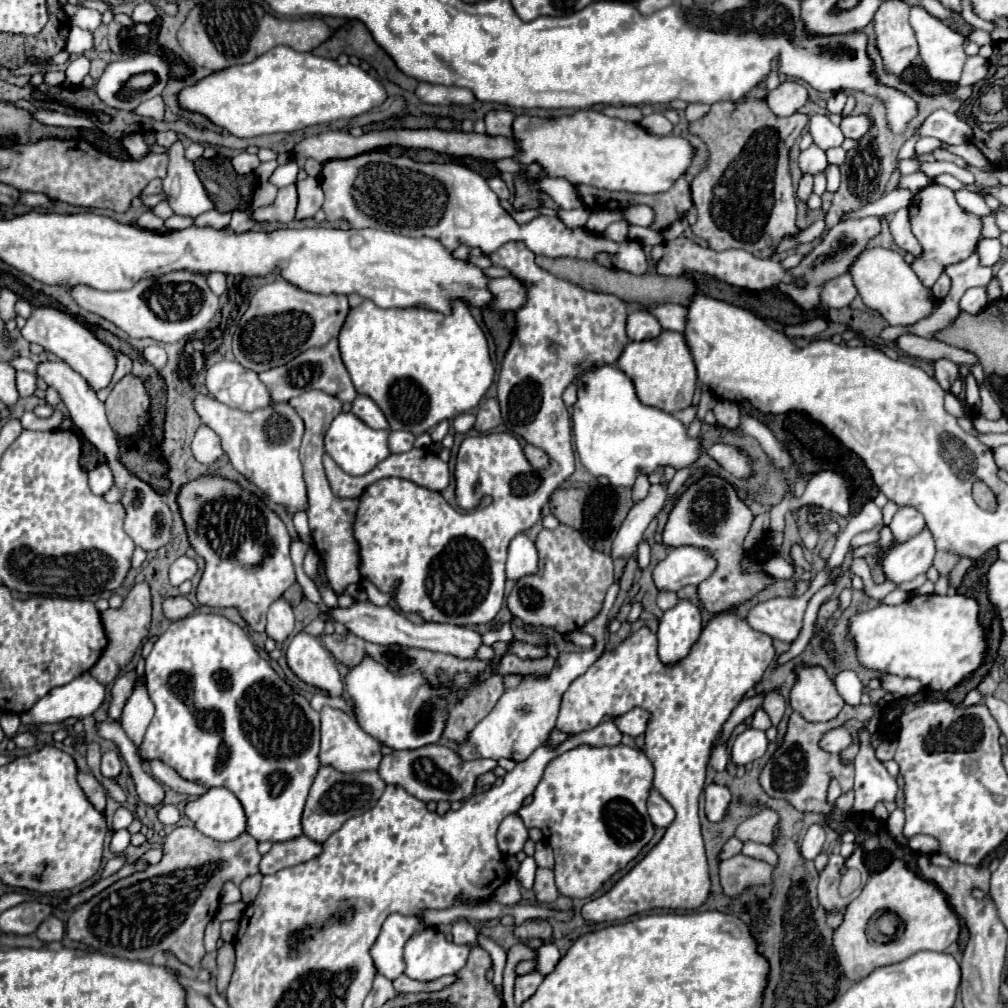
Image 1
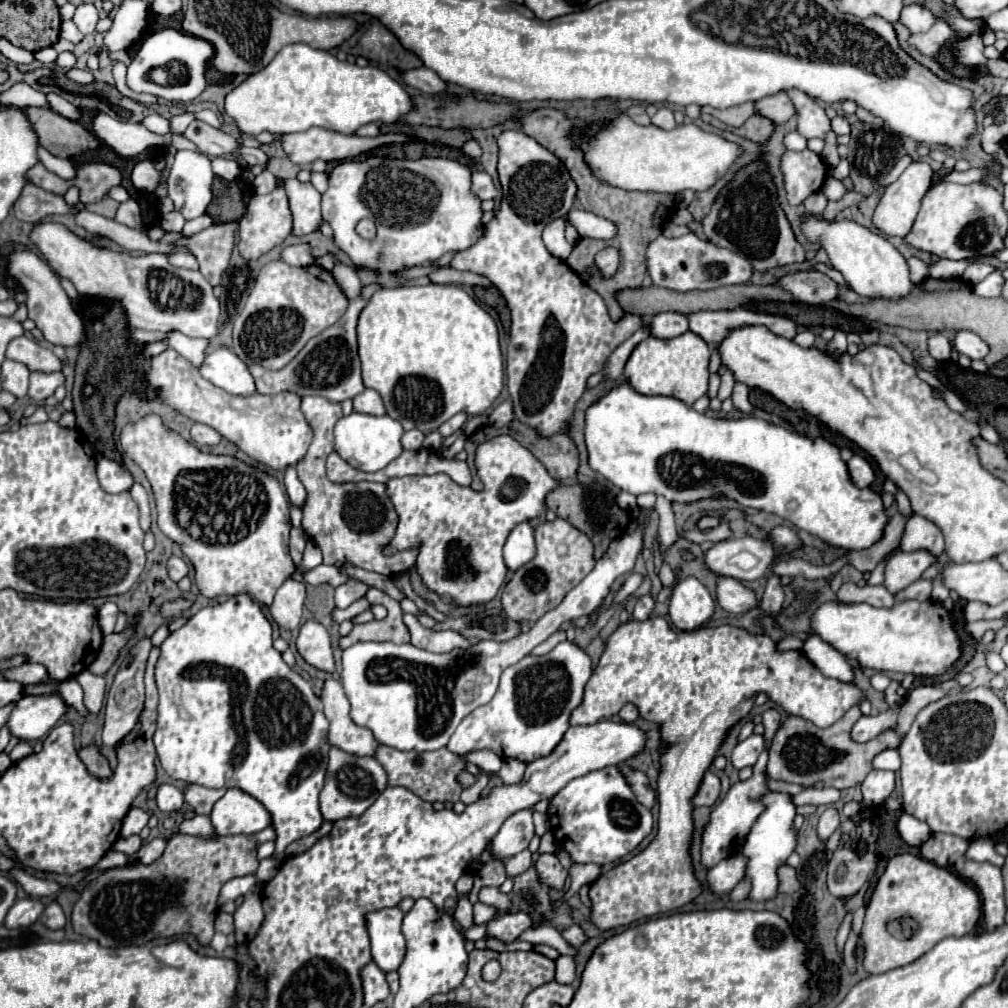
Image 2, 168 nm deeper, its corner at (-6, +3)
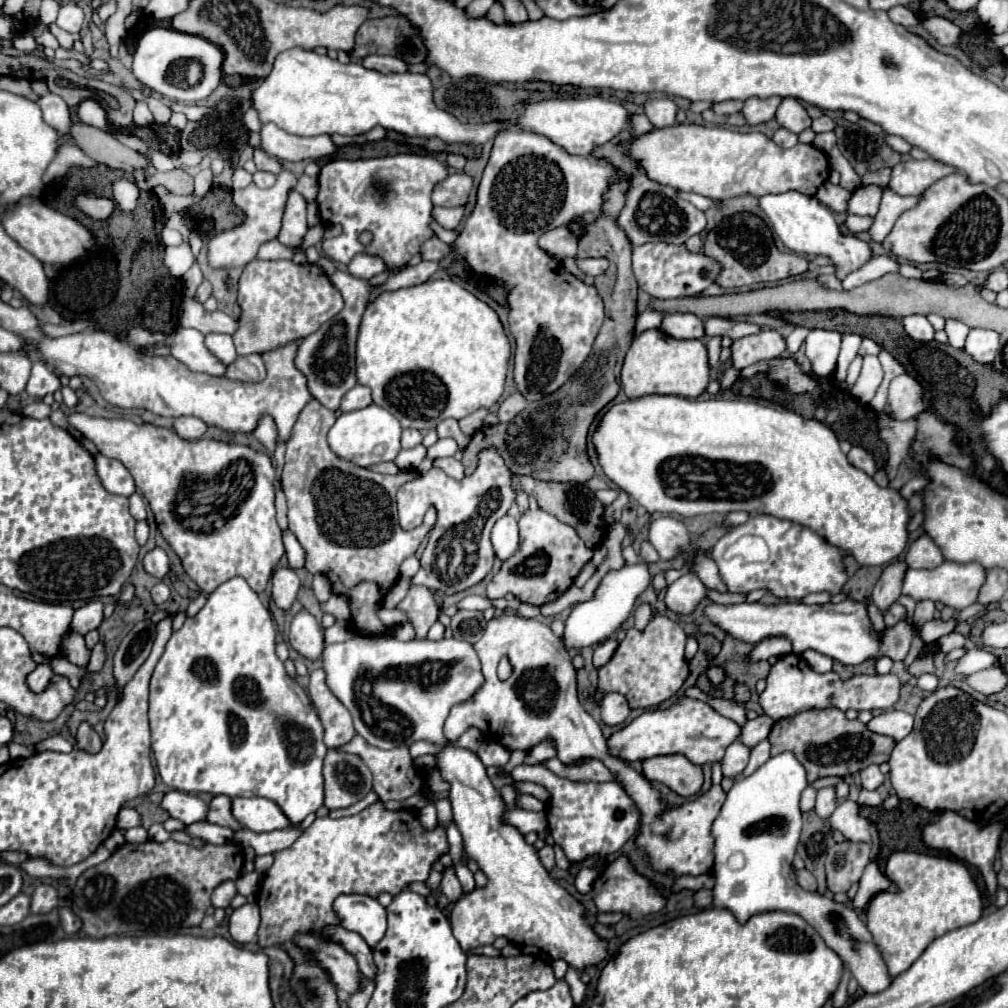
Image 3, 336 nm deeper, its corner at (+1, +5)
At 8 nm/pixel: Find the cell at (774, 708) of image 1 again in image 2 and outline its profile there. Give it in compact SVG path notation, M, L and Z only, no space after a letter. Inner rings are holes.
M766 709L764 713L762 713L762 723L764 723L764 737L766 737L766 741L770 741L772 737L774 737L774 733L778 731L778 727L780 727L780 723L782 723L782 715L780 715L780 711L778 709Z

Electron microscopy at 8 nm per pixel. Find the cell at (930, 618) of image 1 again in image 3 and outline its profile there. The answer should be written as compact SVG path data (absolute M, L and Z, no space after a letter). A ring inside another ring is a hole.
M851 599L841 603L825 603L825 605L805 605L805 603L779 603L779 605L763 605L763 603L737 603L737 605L719 605L711 603L703 609L705 617L715 623L721 631L731 635L733 639L745 643L759 643L769 637L785 637L793 645L793 653L801 655L807 649L819 651L843 665L859 665L869 657L891 657L893 661L901 661L907 657L913 639L913 625L907 621L899 621L895 627L885 629L885 635L879 637L867 617L867 609Z

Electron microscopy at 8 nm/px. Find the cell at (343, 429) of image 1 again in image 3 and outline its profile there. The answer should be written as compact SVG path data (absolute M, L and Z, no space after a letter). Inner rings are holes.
M371 403L365 409L343 413L329 431L329 447L341 457L359 467L373 467L385 461L393 461L401 451L401 425L387 409Z

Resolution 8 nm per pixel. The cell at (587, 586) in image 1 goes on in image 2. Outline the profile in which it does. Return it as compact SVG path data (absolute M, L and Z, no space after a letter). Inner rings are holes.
M566 519L546 521L534 531L536 537L536 557L520 567L510 583L504 587L502 605L510 619L514 621L538 621L544 613L554 609L570 589L574 589L596 565L594 545L586 533L572 527Z

